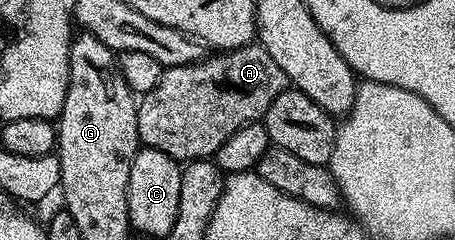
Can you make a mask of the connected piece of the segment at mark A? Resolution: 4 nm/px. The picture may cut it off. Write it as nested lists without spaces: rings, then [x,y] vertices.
[[[251,42],[242,48],[210,55],[197,64],[165,69],[160,82],[156,82],[156,86],[152,86],[152,90],[137,101],[138,138],[145,147],[160,150],[179,162],[213,157],[214,152],[220,150],[220,146],[224,146],[224,142],[228,142],[236,130],[240,130],[240,126],[261,121],[268,106],[272,106],[272,102],[276,102],[276,98],[288,87],[284,70],[276,66],[276,62],[272,62],[269,54],[257,43]]]

